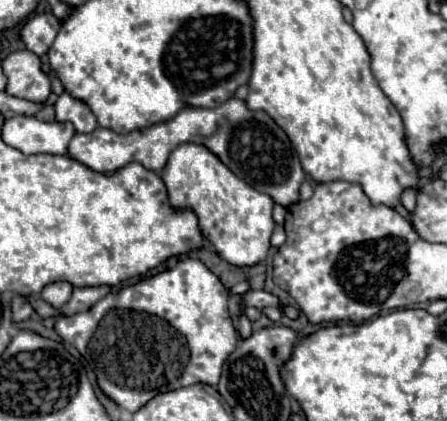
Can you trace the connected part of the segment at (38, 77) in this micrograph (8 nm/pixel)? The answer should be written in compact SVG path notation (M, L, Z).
M28 49L12 51L2 61L2 69L8 77L6 93L12 97L32 103L44 103L52 93L50 79L40 69L40 57Z

